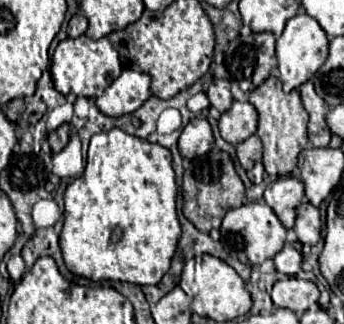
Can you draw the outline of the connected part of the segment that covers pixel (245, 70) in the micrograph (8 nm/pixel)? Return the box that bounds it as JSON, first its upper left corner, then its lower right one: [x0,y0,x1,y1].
[225,33,275,93]

